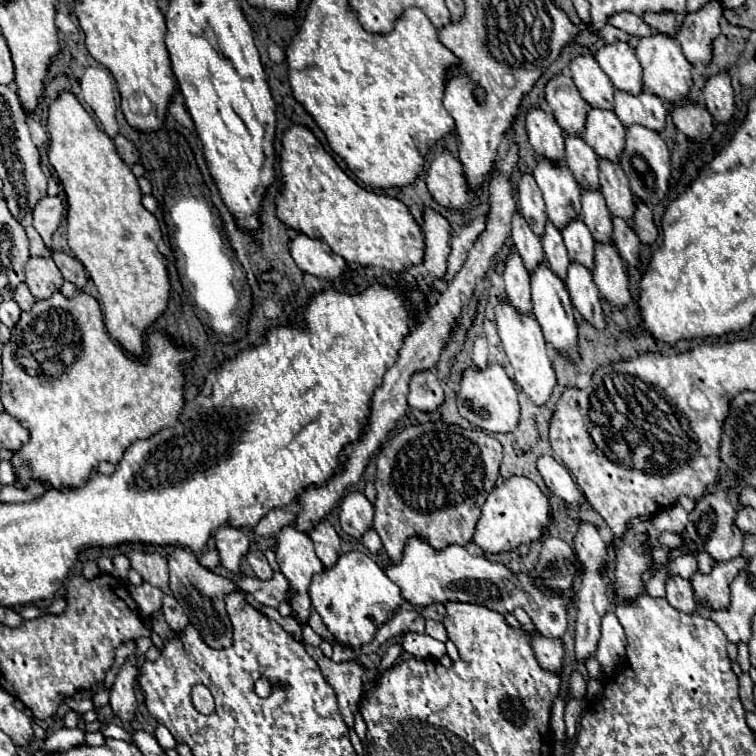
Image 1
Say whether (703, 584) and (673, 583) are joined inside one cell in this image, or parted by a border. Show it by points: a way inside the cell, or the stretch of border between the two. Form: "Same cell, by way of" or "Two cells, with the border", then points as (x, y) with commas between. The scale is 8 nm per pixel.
Two cells, with the border (691, 580), (694, 592), (696, 593), (696, 598), (702, 603), (702, 611)

